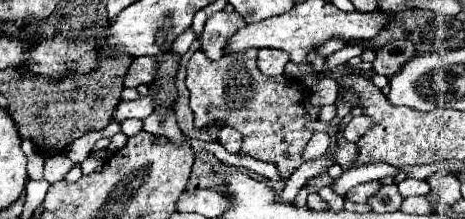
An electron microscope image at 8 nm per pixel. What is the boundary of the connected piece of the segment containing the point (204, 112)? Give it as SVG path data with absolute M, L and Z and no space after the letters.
M248 49L246 53L232 53L230 57L222 57L218 61L206 61L206 55L202 51L196 51L186 67L186 87L190 91L190 109L194 113L194 125L196 129L206 129L210 125L230 125L234 129L238 129L244 139L242 139L242 155L254 157L258 161L266 161L266 163L274 163L278 167L278 173L282 179L288 179L302 163L302 151L306 147L306 143L312 137L312 131L304 129L304 125L308 121L316 121L320 115L320 107L314 107L310 103L310 92L302 89L300 85L294 83L292 77L286 75L278 75L278 77L266 77L264 73L260 73L260 69L256 67L256 57L258 51L256 49Z

